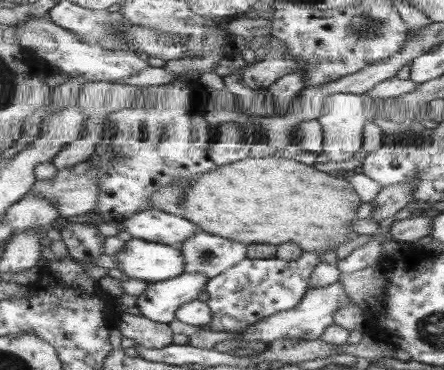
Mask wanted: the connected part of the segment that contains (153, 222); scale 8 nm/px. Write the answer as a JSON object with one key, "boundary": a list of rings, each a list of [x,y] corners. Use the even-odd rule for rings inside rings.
{"boundary":[[[150,208],[118,222],[132,236],[132,239],[156,241],[174,247],[179,247],[199,230],[198,224],[183,216]]]}

